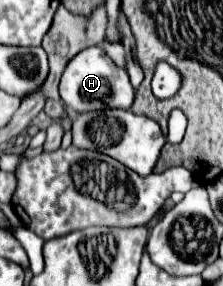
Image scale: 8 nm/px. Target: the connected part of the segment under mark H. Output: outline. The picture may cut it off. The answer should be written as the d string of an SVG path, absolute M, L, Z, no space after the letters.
M92 46L74 56L60 80L60 96L64 104L76 112L106 110L106 108L130 108L134 102L134 88L126 70L118 68L102 46Z

